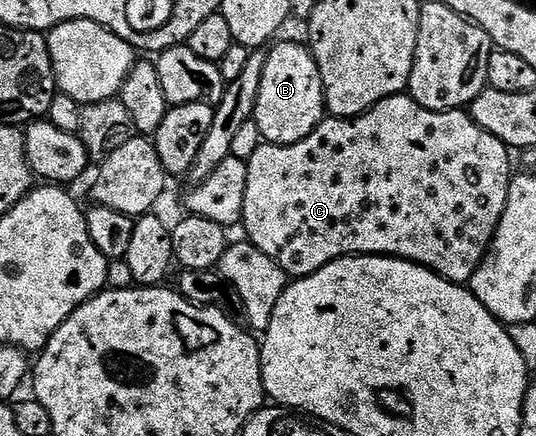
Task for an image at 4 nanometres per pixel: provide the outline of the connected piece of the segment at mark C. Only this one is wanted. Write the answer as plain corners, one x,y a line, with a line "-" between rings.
408,94
392,96
379,102
374,108
368,108
361,116
348,118
326,118
307,138
294,144
261,143
259,150
251,154
247,161
247,194
243,198
243,218
241,224
247,235
248,243
255,245
267,258
271,258
284,270
286,277
300,278
315,274
323,266
345,256
396,256
399,260
410,260
412,264
421,264
437,272
452,284
468,285
475,270
485,261
493,236
503,218
509,193
509,155
511,149
495,134
487,134
470,118
468,111
436,112
419,106

